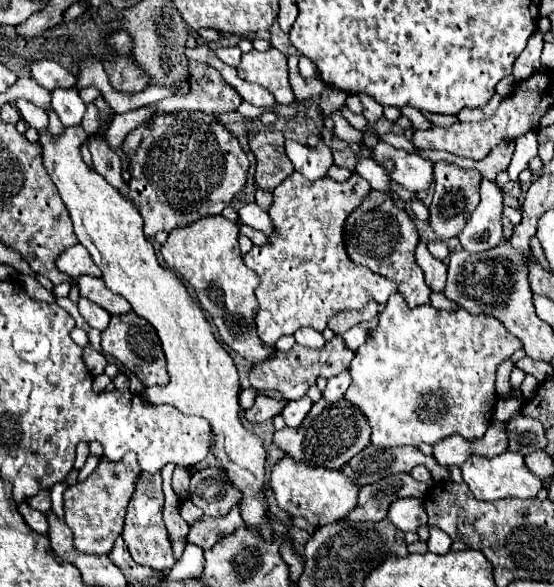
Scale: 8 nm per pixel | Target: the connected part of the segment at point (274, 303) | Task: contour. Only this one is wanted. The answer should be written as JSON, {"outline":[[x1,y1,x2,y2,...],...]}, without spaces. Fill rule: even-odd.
{"outline":[[352,172,352,176,346,182,334,182,332,178,322,178,320,182,308,182,300,174,290,174,282,184,274,188,274,202,268,210,274,232,268,238,268,244,254,246,246,256,244,262,248,268,252,268,260,276,258,286,258,312,256,312,256,330,258,338,274,346,276,340,284,334,294,334,296,330,310,326,318,332,322,332,332,316,344,310,362,310,370,300,376,300,378,304,386,304,388,296,398,290,396,282,374,274,366,266,358,266,348,258,346,244,344,244,344,222,360,206,360,202,368,196,372,190,370,182]]}

